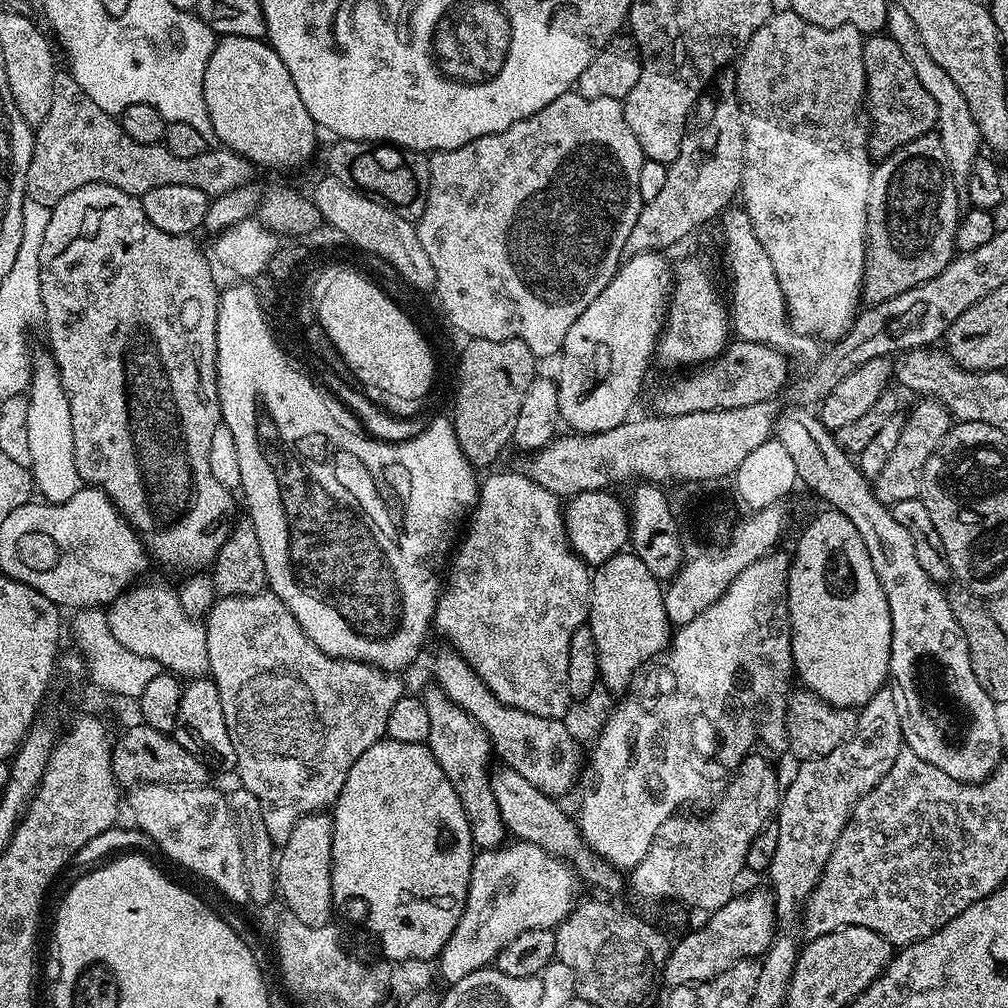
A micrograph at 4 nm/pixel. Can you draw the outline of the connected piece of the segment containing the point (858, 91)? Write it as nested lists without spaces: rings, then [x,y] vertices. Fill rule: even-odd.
[[[776,10],[765,24],[758,26],[758,30],[754,30],[754,38],[750,38],[750,42],[740,53],[738,63],[735,65],[737,68],[734,95],[740,102],[744,121],[744,165],[738,196],[741,201],[744,199],[742,201],[744,213],[750,218],[750,226],[754,226],[754,235],[758,237],[758,242],[762,242],[762,250],[766,250],[766,258],[770,258],[770,266],[774,266],[778,286],[784,295],[787,323],[797,334],[809,332],[812,336],[821,336],[822,339],[828,340],[826,342],[835,342],[847,334],[862,308],[864,239],[870,202],[870,178],[874,167],[873,157],[868,150],[870,128],[862,115],[868,91],[864,69],[865,39],[865,33],[859,32],[857,28],[850,26],[823,28],[806,22],[794,11]]]

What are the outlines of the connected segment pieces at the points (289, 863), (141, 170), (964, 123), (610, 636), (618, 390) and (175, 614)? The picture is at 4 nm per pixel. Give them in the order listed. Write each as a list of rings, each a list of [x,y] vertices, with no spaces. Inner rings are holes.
[[[327,811],[303,816],[290,830],[290,838],[279,845],[276,862],[276,887],[287,911],[298,922],[311,928],[329,927],[332,906],[332,818]]]
[[[60,70],[54,78],[54,98],[50,102],[50,114],[46,114],[43,122],[34,128],[30,170],[26,170],[24,190],[27,199],[40,202],[42,206],[50,209],[62,198],[66,198],[70,190],[78,190],[87,184],[109,184],[137,198],[158,186],[194,186],[205,192],[209,198],[215,198],[239,188],[242,184],[251,185],[252,172],[254,165],[249,160],[223,146],[209,147],[208,151],[194,158],[178,158],[178,154],[170,154],[170,150],[165,148],[163,143],[134,142],[134,138],[130,138],[130,134],[122,130],[119,119],[113,113],[101,110],[90,99],[90,94],[86,94],[82,86],[78,86],[71,71]]]
[[[895,6],[889,7],[886,35],[894,38],[894,42],[898,42],[898,46],[902,46],[902,54],[906,54],[910,66],[914,66],[914,74],[918,74],[918,82],[922,82],[926,94],[930,94],[930,98],[934,98],[934,106],[938,110],[934,132],[940,137],[942,150],[946,154],[948,175],[954,178],[957,189],[967,189],[974,162],[981,155],[982,141],[978,122],[974,122],[974,114],[970,114],[970,106],[966,106],[966,98],[962,98],[962,90],[958,90],[958,86],[954,86],[950,74],[946,74],[946,70],[942,70],[942,66],[938,66],[938,62],[934,62],[934,58],[930,58],[930,53],[927,52],[926,46],[918,34],[918,26],[914,26],[914,22],[910,18],[910,14],[906,14],[906,10]]]
[[[621,550],[617,556],[611,556],[606,562],[595,565],[586,626],[590,634],[594,634],[594,642],[598,642],[600,684],[616,692],[615,694],[627,692],[633,674],[668,647],[674,625],[668,621],[661,581],[657,580],[654,574],[650,574],[650,570],[646,570],[642,558],[635,556],[631,550]]]
[[[643,252],[627,257],[616,271],[616,277],[578,314],[578,322],[570,326],[564,347],[559,353],[560,376],[558,375],[558,406],[561,421],[569,424],[576,434],[614,430],[633,415],[636,395],[644,384],[648,363],[656,356],[656,346],[662,331],[662,321],[670,299],[674,280],[673,265],[668,265],[667,255],[658,252]]]
[[[144,584],[141,588],[129,587],[114,602],[107,605],[110,631],[126,650],[142,658],[154,658],[161,669],[180,678],[200,678],[208,672],[205,625],[186,614],[175,587],[163,588],[160,584]]]

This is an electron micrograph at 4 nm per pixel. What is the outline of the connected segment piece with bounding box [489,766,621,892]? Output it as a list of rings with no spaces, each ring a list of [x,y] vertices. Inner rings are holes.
[[[507,766],[500,767],[491,773],[489,784],[494,794],[495,804],[502,814],[505,829],[515,839],[523,843],[538,846],[546,850],[551,856],[556,856],[569,865],[581,881],[593,884],[604,892],[616,892],[620,888],[621,873],[616,867],[598,855],[594,849],[588,847],[588,843],[580,835],[580,830],[575,819],[572,820],[560,809],[561,804],[557,799],[542,794],[537,787],[530,785],[530,782]]]

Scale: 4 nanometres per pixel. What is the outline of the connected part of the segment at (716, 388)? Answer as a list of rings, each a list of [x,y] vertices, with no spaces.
[[[739,338],[733,339],[720,355],[709,360],[699,370],[689,371],[692,373],[682,377],[677,384],[672,384],[669,388],[654,393],[651,411],[658,416],[677,416],[678,414],[694,414],[708,410],[738,410],[738,406],[767,404],[776,398],[772,396],[778,395],[788,380],[788,360],[789,357],[785,353],[779,352],[777,348],[771,348],[768,344]]]

